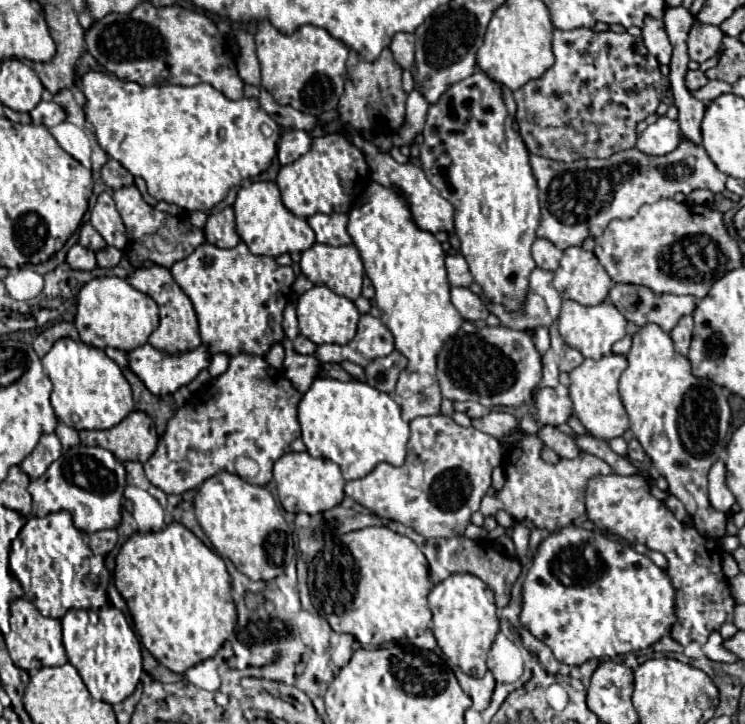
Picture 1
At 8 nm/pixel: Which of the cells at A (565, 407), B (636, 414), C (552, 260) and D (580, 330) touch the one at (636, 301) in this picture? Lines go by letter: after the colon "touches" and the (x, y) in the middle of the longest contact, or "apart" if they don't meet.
A: apart
B: touches (656, 324)
C: apart
D: touches (619, 311)

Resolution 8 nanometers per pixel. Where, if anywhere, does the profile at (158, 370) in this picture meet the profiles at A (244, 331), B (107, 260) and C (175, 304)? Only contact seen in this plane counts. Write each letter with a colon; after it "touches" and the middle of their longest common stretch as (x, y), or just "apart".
A: touches (208, 348)
B: apart
C: touches (172, 353)

